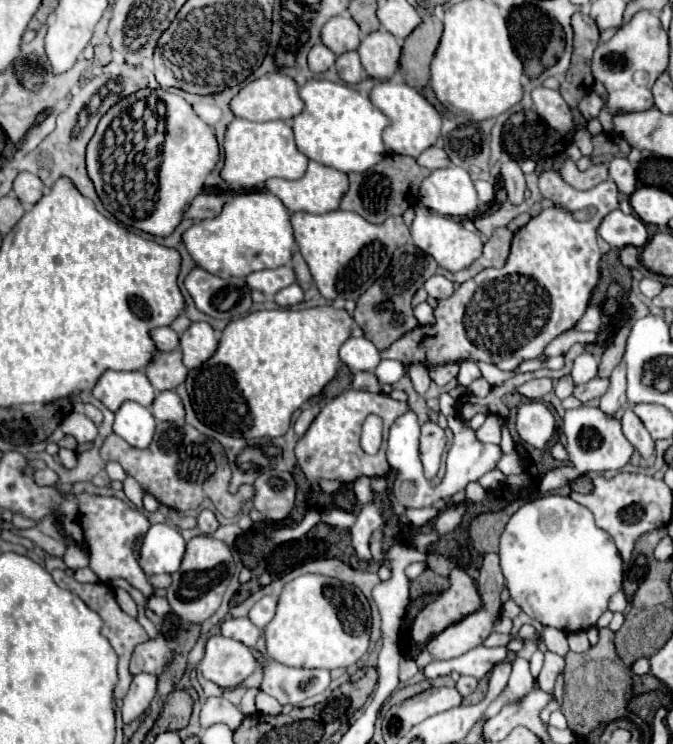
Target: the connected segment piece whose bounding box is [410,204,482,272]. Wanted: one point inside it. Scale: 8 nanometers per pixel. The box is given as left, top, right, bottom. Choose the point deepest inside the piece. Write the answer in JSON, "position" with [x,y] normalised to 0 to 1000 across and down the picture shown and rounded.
{"position":[675,333]}

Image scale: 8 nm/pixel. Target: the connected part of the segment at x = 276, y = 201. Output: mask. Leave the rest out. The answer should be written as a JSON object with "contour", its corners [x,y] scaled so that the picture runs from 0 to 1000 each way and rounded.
{"contour":[[[366,258],[351,261],[333,274],[333,285],[315,296],[300,296],[282,304],[270,320],[291,355],[318,371],[354,371],[366,374],[374,366],[392,360],[413,360],[431,355],[437,309],[431,301],[431,285],[419,269],[401,258]]]}

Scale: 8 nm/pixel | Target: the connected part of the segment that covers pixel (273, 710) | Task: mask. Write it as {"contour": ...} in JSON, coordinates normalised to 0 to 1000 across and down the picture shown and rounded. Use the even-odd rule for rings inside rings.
{"contour":[[[383,933],[380,949],[389,960],[407,960],[407,962],[416,960],[416,954],[419,954],[419,949],[407,938],[398,938],[398,933]]]}

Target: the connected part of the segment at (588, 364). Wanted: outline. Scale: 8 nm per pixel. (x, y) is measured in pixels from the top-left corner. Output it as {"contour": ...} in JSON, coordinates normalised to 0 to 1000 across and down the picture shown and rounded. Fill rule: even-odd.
{"contour":[[[868,473],[853,484],[853,495],[850,495],[853,516],[868,516],[880,511],[886,500],[889,500],[889,484],[877,473]]]}

